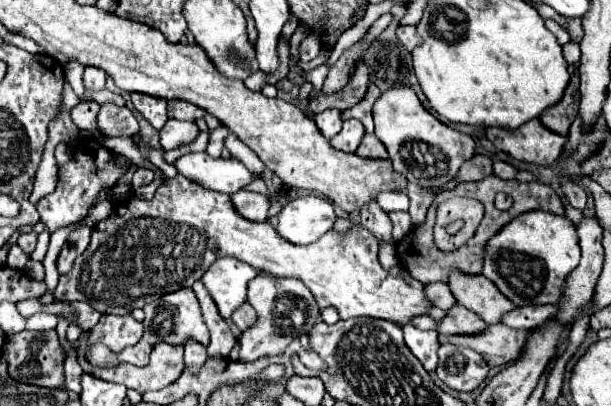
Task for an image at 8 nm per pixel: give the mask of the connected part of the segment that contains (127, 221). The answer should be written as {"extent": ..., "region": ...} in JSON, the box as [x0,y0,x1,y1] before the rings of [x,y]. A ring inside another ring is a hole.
{"extent":[54,174,432,327],"region":[[[178,174],[174,178],[161,176],[162,185],[156,189],[152,199],[138,199],[130,197],[126,203],[116,205],[108,219],[100,221],[94,227],[92,243],[88,249],[76,259],[70,273],[60,275],[58,287],[54,291],[54,301],[86,301],[102,315],[128,315],[136,307],[144,307],[156,299],[160,299],[166,293],[192,287],[194,281],[198,281],[208,267],[216,261],[216,257],[222,253],[222,257],[236,257],[248,265],[252,265],[258,271],[270,273],[274,277],[296,277],[300,279],[314,295],[320,309],[332,305],[340,313],[340,319],[350,317],[374,317],[374,319],[386,319],[400,327],[408,325],[414,317],[428,315],[432,303],[424,295],[424,285],[416,279],[410,279],[406,271],[402,271],[400,265],[392,269],[384,269],[378,261],[378,239],[374,233],[370,233],[362,225],[354,225],[346,235],[328,231],[320,241],[310,245],[292,245],[284,239],[278,239],[278,233],[274,227],[264,223],[250,223],[248,219],[242,219],[232,203],[230,195],[218,195],[216,191],[202,191],[200,187],[194,187],[184,176]],[[154,219],[162,219],[168,223],[180,223],[188,227],[164,227],[154,225]]]}

